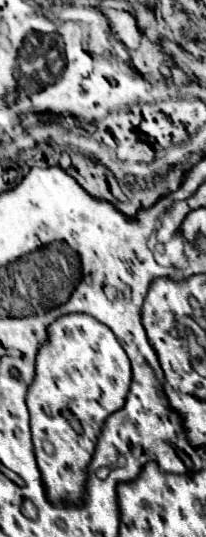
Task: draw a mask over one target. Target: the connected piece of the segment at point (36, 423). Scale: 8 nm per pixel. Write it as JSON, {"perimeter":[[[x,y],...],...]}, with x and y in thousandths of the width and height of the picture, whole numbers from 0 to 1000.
{"perimeter":[[[340,583],[282,590],[233,609],[233,631],[184,650],[175,661],[175,702],[136,724],[126,754],[146,765],[146,799],[165,821],[175,858],[233,914],[233,929],[282,937],[388,937],[408,922],[408,896],[417,896],[417,870],[447,855],[466,818],[505,784],[583,765],[612,750],[612,736],[641,713],[641,687],[612,654],[573,639],[563,624],[476,594],[417,583]]]}

